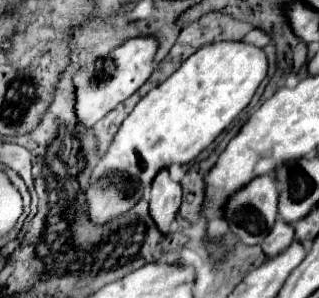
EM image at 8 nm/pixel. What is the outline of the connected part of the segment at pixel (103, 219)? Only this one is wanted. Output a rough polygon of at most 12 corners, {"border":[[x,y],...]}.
{"border":[[201,47],[115,133],[91,223],[131,211],[249,105],[267,57]]}

